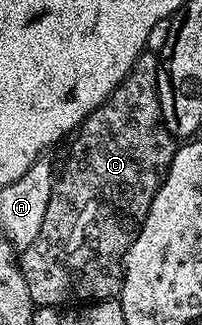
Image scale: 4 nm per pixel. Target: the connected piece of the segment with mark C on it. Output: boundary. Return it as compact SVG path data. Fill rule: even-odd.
M153 51L141 52L128 74L112 90L112 94L104 103L86 118L82 127L69 141L70 157L66 165L61 165L60 175L55 179L52 186L52 198L48 198L48 210L44 210L44 222L40 226L40 234L36 234L36 242L29 244L21 253L20 263L24 282L28 282L28 292L32 294L35 305L38 306L66 306L71 302L97 302L99 300L115 299L122 291L122 263L126 257L128 246L137 238L142 228L144 218L148 218L148 210L152 206L152 198L156 198L156 190L164 182L168 174L168 166L172 166L174 149L176 147L175 137L162 124L162 111L160 110L160 98L158 97L158 61L159 57Z

